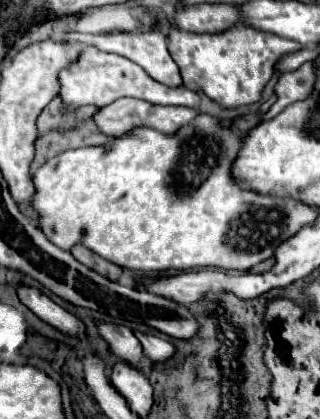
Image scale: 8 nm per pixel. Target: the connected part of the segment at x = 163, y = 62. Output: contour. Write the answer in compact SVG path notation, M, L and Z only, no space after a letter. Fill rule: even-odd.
M156 29L150 31L140 31L140 33L116 33L116 35L82 35L82 33L66 33L62 37L64 41L78 41L78 43L86 43L86 45L94 45L100 51L110 51L110 53L118 53L122 57L128 57L130 61L138 63L152 79L168 85L168 87L176 87L182 85L182 77L178 73L178 65L174 63L174 59L170 57L166 39L162 33L158 33Z

